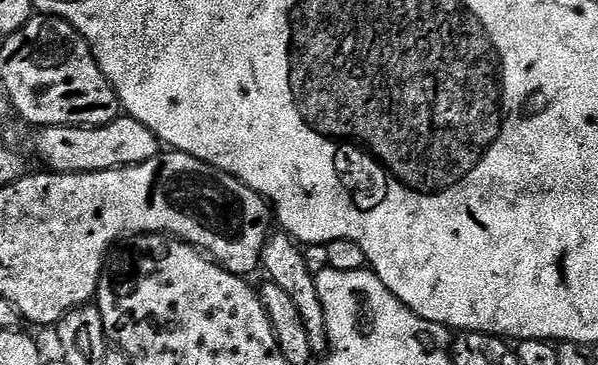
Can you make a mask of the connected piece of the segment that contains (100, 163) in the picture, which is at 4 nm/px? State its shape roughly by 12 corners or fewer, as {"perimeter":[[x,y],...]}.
{"perimeter":[[122,114],[102,127],[42,127],[33,147],[53,173],[151,161],[163,144]]}

